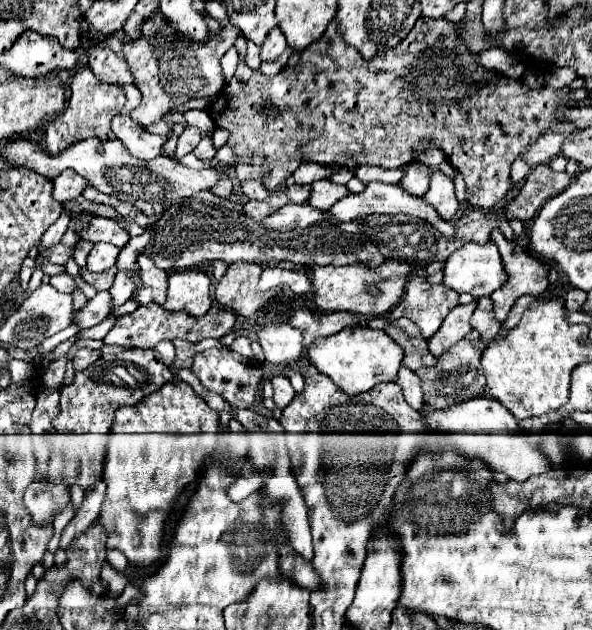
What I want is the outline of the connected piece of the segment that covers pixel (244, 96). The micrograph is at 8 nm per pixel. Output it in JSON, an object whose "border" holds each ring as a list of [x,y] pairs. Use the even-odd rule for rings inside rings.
{"border":[[[420,17],[414,25],[414,29],[406,35],[406,39],[402,39],[402,43],[398,43],[398,47],[392,47],[390,51],[380,51],[378,55],[374,55],[374,59],[362,59],[362,55],[358,55],[358,51],[354,51],[354,47],[346,45],[346,41],[342,39],[342,35],[338,35],[338,21],[334,19],[326,33],[322,35],[322,39],[318,39],[318,43],[312,43],[308,49],[304,49],[300,53],[300,63],[296,67],[284,67],[278,75],[274,77],[266,77],[262,75],[260,71],[254,71],[250,69],[246,63],[244,63],[244,55],[246,55],[246,39],[240,37],[234,47],[238,49],[240,53],[240,63],[238,63],[238,69],[236,69],[236,75],[232,77],[232,81],[228,85],[224,85],[224,89],[216,95],[216,99],[212,101],[210,109],[208,109],[208,115],[214,119],[214,125],[218,129],[228,129],[230,131],[230,139],[228,139],[228,147],[234,149],[234,159],[236,163],[244,163],[244,165],[258,165],[262,169],[268,171],[268,175],[264,175],[262,179],[262,185],[268,189],[268,191],[274,191],[278,189],[294,171],[300,161],[308,159],[308,161],[314,161],[314,163],[322,163],[322,165],[338,165],[338,167],[348,167],[348,169],[356,169],[358,165],[380,165],[380,167],[386,167],[386,169],[398,169],[398,167],[404,167],[408,163],[414,161],[416,157],[416,151],[418,149],[428,149],[428,145],[422,145],[422,143],[430,143],[438,149],[442,149],[448,157],[448,161],[452,163],[452,167],[456,167],[464,181],[466,181],[466,201],[474,207],[480,207],[480,209],[492,209],[496,207],[496,203],[500,203],[506,193],[510,191],[512,187],[512,181],[510,181],[510,167],[514,163],[514,159],[530,145],[534,143],[540,135],[544,135],[544,131],[548,127],[554,127],[554,125],[562,125],[556,117],[558,117],[558,111],[564,107],[560,105],[560,99],[570,99],[570,89],[564,87],[560,91],[556,89],[550,89],[550,87],[542,87],[542,89],[528,89],[526,85],[522,85],[520,81],[514,81],[514,79],[508,79],[504,75],[498,75],[496,71],[488,71],[484,67],[480,67],[478,63],[478,55],[476,53],[470,53],[466,49],[466,45],[462,43],[460,39],[460,33],[456,29],[456,23],[450,23],[446,19],[426,19],[426,17]]]}

